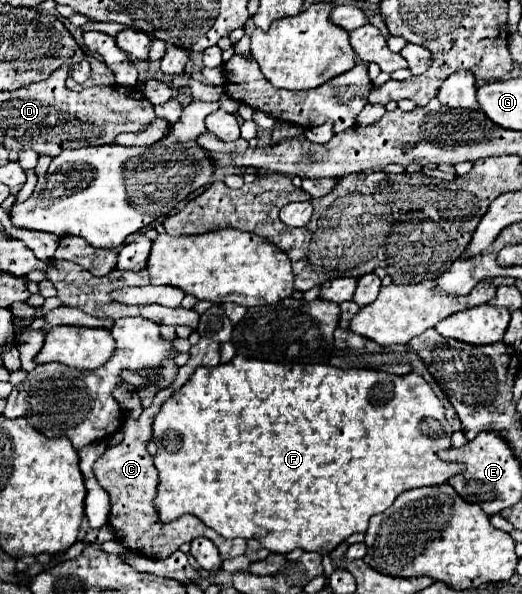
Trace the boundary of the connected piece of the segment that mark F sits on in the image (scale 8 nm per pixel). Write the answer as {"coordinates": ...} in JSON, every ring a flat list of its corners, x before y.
{"coordinates":[[234,356,228,364,218,364,214,368,196,368,190,380,174,392,160,408,160,412,152,420,152,442,158,452,154,456,154,464,160,472,160,484,154,498,154,508,162,522,172,522,182,514,194,514,208,528,216,530,224,538,256,538,266,550,276,554,286,554,294,548,302,548,306,552,328,554,338,544,342,544,348,536,356,532,366,532,368,520,390,508,398,494,422,486,434,486,448,482,454,474,462,472,464,464,444,462,436,456,440,448,450,448,452,428,444,416,444,406,440,398,434,394,432,386,418,374,394,376,378,370,342,370,330,364,274,364,264,360,254,360,246,356]]}

